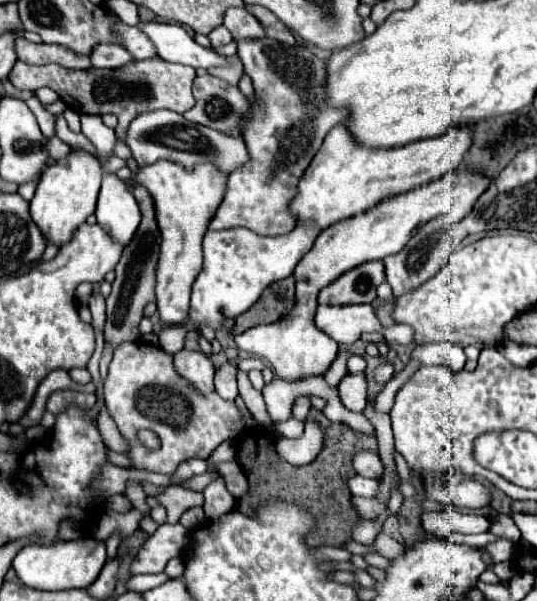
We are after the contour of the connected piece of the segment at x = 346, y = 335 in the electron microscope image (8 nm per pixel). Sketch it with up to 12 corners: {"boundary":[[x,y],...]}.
{"boundary":[[370,305],[316,311],[316,325],[338,343],[382,331]]}

